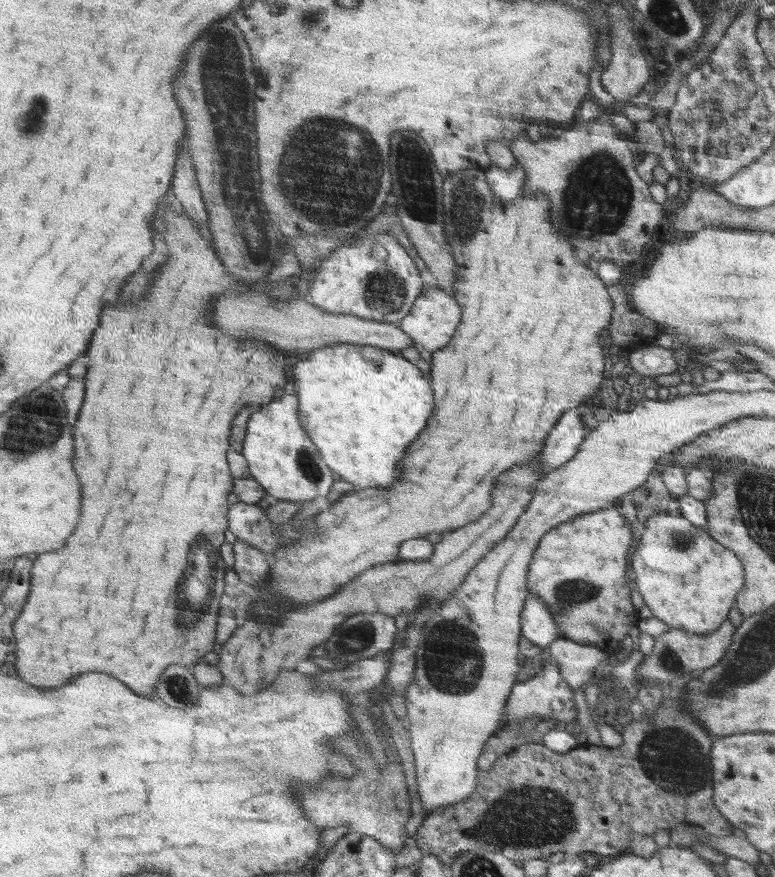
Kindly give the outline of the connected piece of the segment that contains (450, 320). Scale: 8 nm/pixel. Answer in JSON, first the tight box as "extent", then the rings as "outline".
{"extent":[397,286,462,352],"outline":[[[429,286],[413,304],[409,314],[397,324],[408,336],[413,338],[416,346],[430,352],[445,347],[450,338],[454,336],[454,330],[461,324],[462,309],[456,299],[450,294],[444,294],[444,290],[438,290],[437,286]]]}

